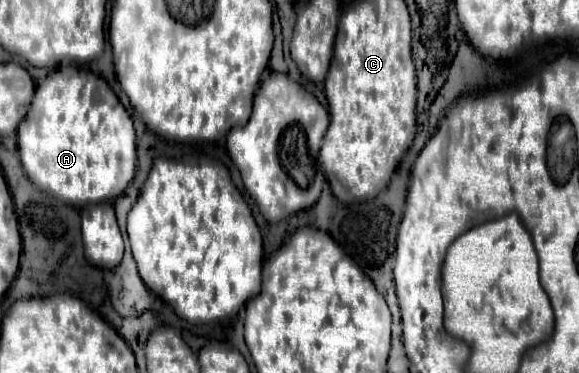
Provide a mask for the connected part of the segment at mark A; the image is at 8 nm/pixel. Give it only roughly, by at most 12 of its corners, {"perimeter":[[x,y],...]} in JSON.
{"perimeter":[[49,73],[17,129],[33,185],[69,203],[135,177],[105,79]]}

